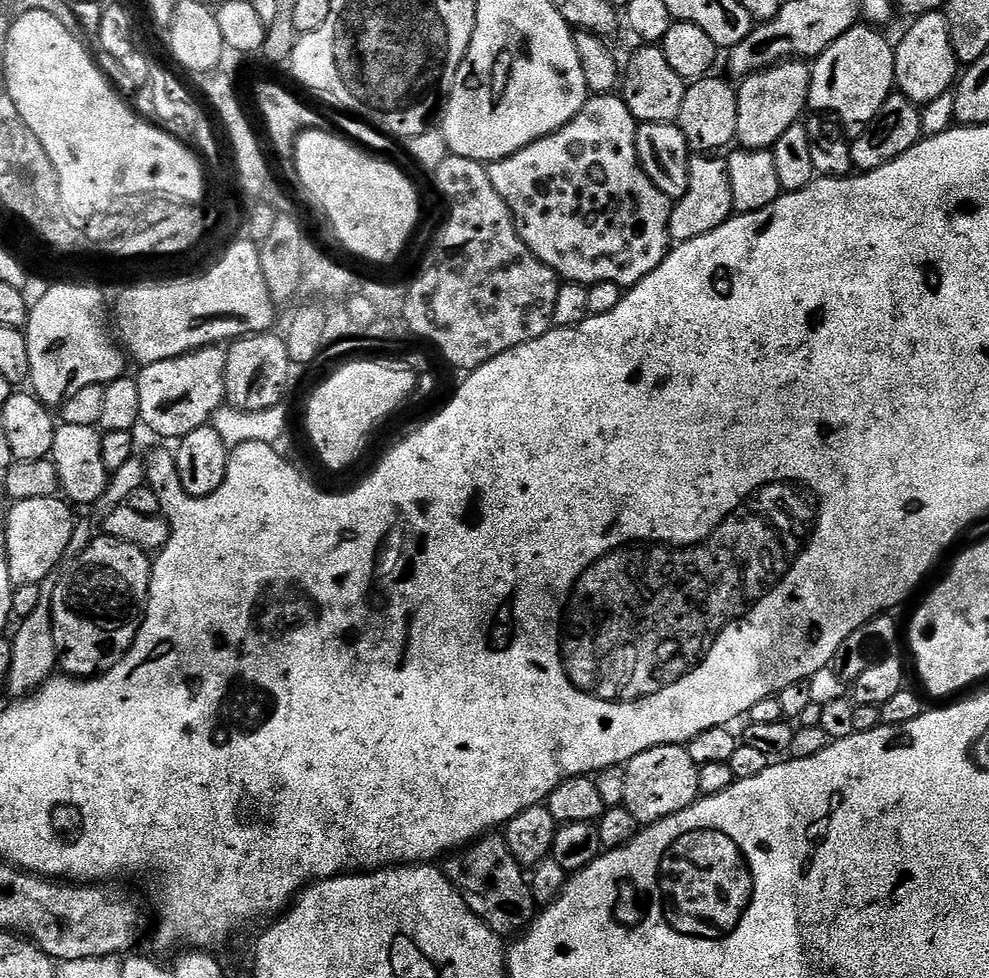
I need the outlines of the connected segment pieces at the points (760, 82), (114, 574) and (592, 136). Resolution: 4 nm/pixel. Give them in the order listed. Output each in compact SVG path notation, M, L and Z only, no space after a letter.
M781 62L756 72L739 85L736 140L744 150L768 150L805 115L808 108L808 83L812 73L804 62Z
M100 534L71 563L68 573L59 577L54 590L52 633L59 667L73 678L91 678L109 672L130 650L148 608L153 561L149 553L138 546Z
M592 94L582 106L580 113L566 126L562 126L554 134L510 154L504 160L494 160L487 165L490 182L494 182L494 190L498 190L498 194L502 194L502 202L506 202L506 206L512 212L512 220L516 223L516 230L522 238L522 242L526 242L526 246L530 246L534 255L542 262L546 262L546 266L550 266L550 270L554 270L561 281L585 286L591 286L598 282L614 282L620 289L627 290L642 278L650 275L670 251L668 223L674 204L666 194L662 194L658 185L640 168L640 160L636 156L637 127L638 121L630 114L623 95L598 96Z

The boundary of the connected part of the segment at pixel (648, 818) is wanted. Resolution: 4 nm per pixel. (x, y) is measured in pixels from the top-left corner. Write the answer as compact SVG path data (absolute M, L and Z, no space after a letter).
M666 744L662 748L646 750L623 765L622 771L626 782L622 807L640 826L657 824L662 818L670 818L670 814L686 810L700 796L698 766L690 762L690 754L684 746Z

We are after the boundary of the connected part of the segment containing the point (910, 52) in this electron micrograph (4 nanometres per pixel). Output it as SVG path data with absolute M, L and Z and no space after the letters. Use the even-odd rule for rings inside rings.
M943 11L927 12L924 16L915 17L909 24L912 25L908 33L901 38L900 44L895 45L895 87L899 95L912 100L917 106L923 106L949 92L957 83L958 61L950 46L948 19Z

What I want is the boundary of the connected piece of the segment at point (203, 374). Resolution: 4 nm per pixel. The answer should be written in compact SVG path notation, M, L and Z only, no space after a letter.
M223 347L198 348L184 356L175 356L162 362L145 364L135 377L138 399L142 401L140 418L156 436L165 436L171 442L179 441L190 430L205 427L212 415L225 403L224 375L227 351Z

